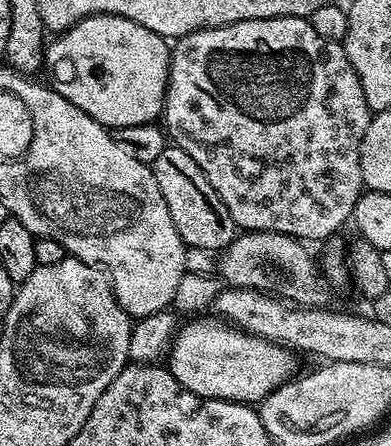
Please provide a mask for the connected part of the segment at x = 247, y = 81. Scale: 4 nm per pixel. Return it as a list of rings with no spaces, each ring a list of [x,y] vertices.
[[[305,16],[241,20],[219,28],[200,28],[197,32],[189,32],[173,41],[170,77],[166,83],[166,101],[161,115],[161,119],[166,120],[164,131],[173,147],[184,150],[184,154],[188,154],[188,158],[192,158],[192,162],[196,162],[196,166],[204,170],[204,178],[212,182],[212,190],[220,194],[220,202],[228,206],[228,214],[232,214],[235,229],[247,232],[279,232],[303,242],[328,239],[342,223],[350,220],[356,198],[360,198],[364,190],[360,174],[360,142],[364,138],[364,130],[368,130],[371,115],[358,75],[352,70],[341,43],[320,38],[320,34],[312,30],[310,21]]]

